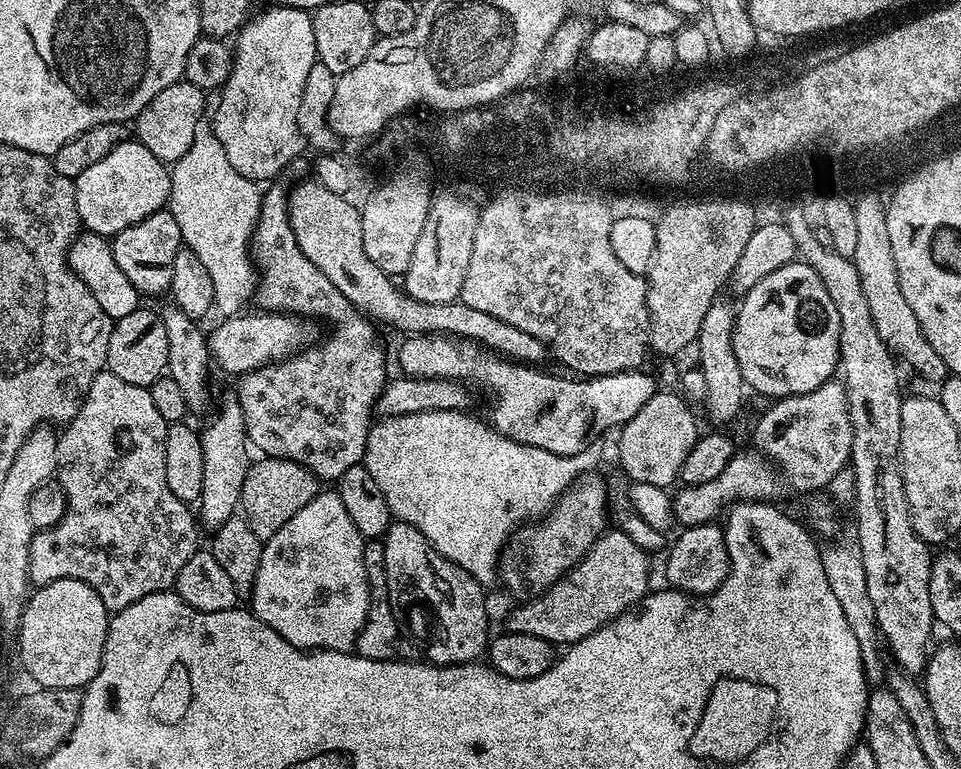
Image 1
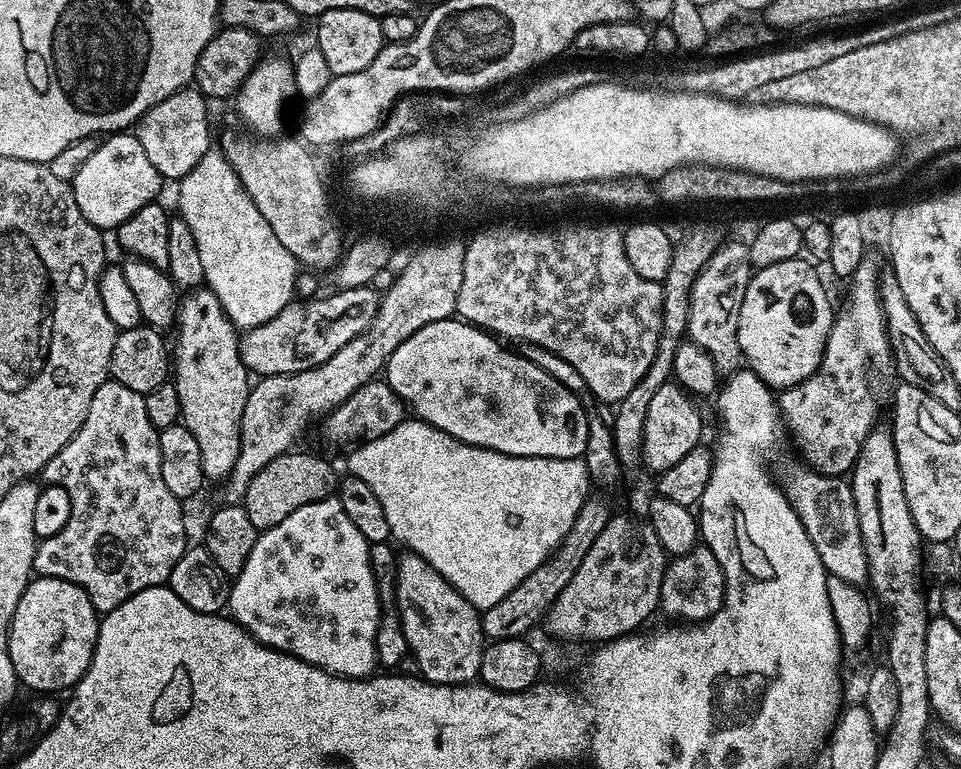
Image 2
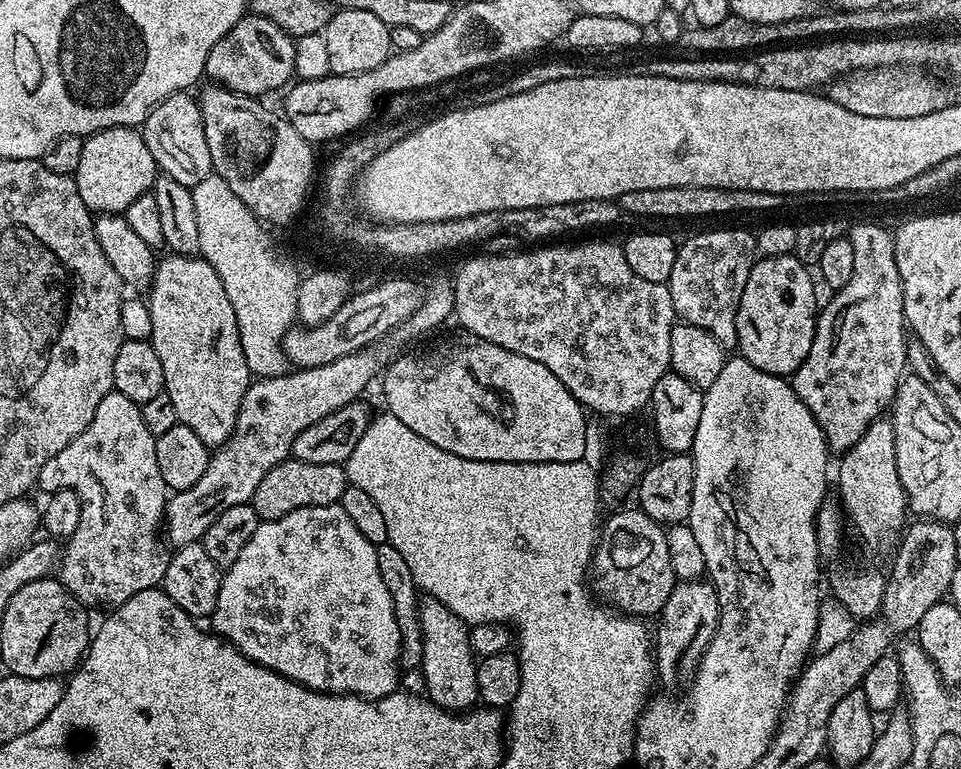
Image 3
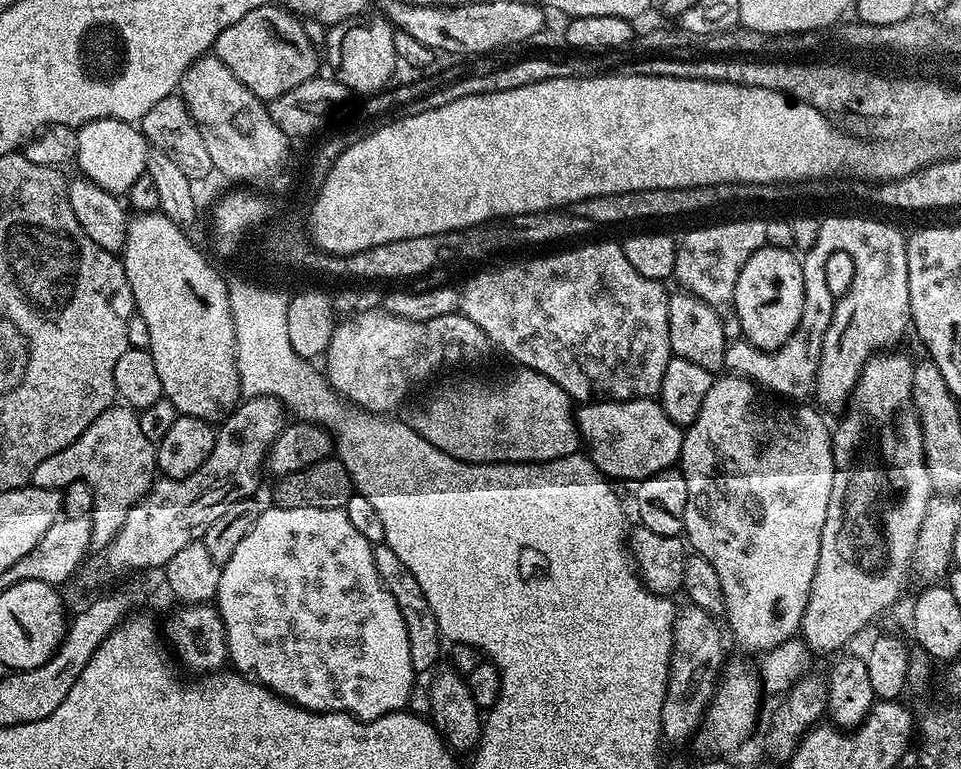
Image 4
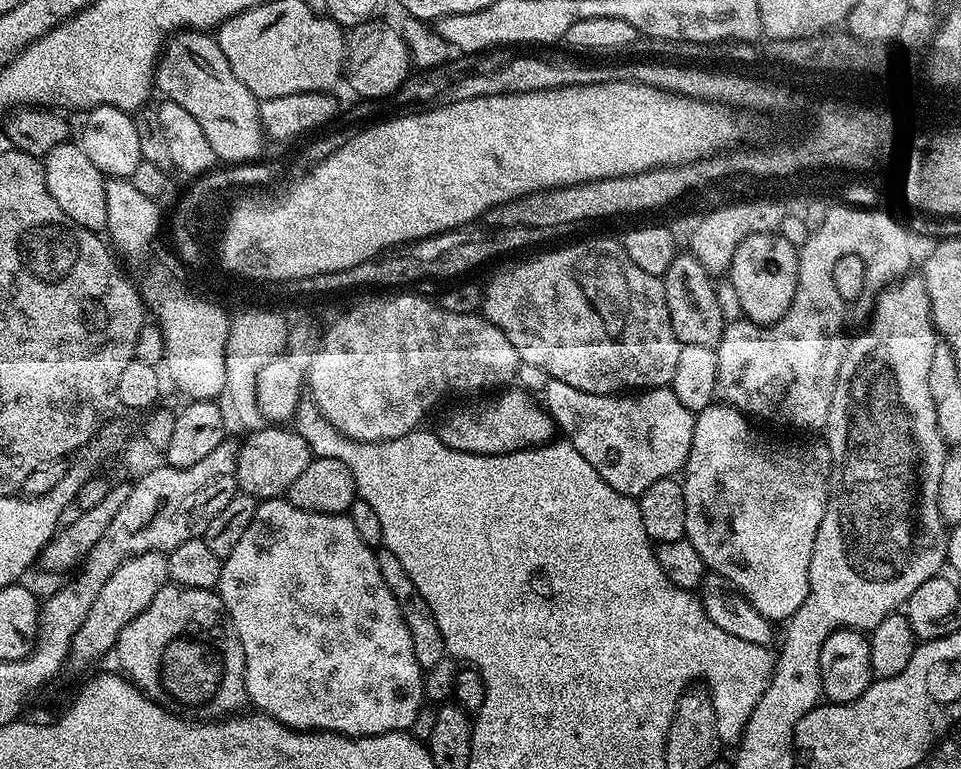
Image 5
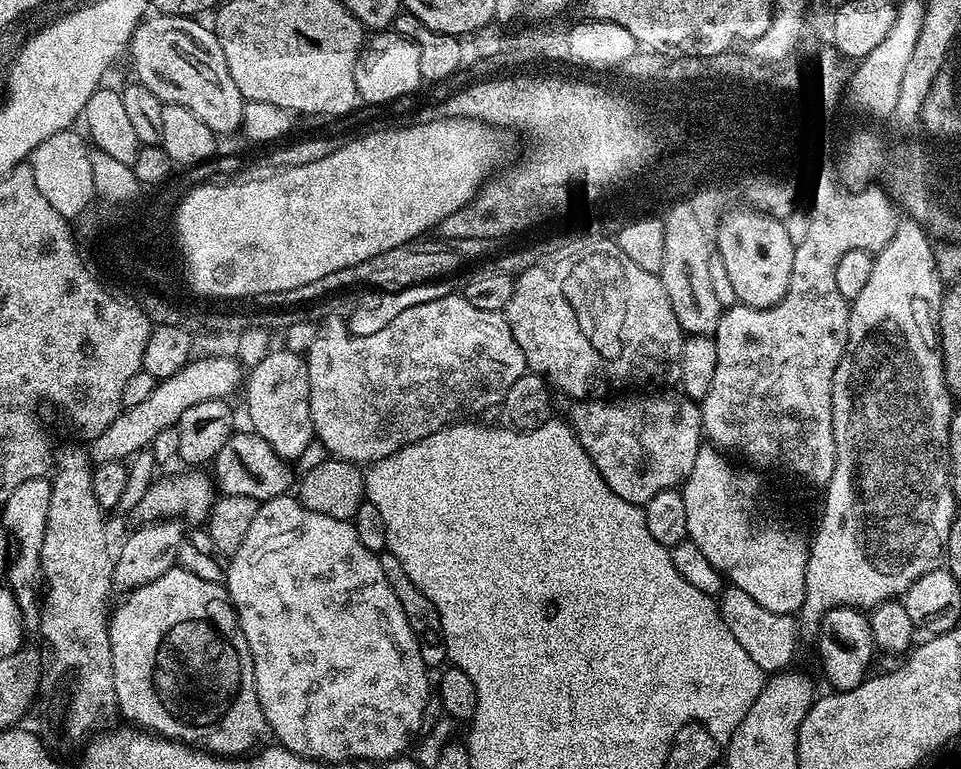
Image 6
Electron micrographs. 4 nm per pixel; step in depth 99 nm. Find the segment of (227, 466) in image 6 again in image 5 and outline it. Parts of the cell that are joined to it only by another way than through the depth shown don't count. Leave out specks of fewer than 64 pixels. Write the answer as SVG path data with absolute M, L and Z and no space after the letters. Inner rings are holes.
M288 426L264 427L268 428L260 428L257 432L250 433L245 438L244 444L242 440L236 453L237 489L245 496L255 496L257 501L283 497L289 486L294 482L294 478L298 478L298 474L302 474L302 470L306 470L306 466L314 459L310 446L306 442L306 438L302 438L302 434L298 434Z

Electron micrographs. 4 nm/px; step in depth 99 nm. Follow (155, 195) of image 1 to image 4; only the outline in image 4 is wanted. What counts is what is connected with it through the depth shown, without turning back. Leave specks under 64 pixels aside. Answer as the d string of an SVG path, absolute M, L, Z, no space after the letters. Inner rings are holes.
M98 118L94 122L81 124L76 129L76 133L78 134L78 150L74 161L75 167L80 167L78 169L79 175L98 186L102 186L102 190L126 194L130 190L130 186L134 186L134 182L138 182L138 178L145 175L150 145L144 133L135 123L118 118Z

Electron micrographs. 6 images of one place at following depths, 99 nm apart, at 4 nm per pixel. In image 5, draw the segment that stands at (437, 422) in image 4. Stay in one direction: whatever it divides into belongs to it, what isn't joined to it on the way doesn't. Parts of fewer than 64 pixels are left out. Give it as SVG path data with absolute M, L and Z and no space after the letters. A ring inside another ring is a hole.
M504 390L496 396L493 400L484 400L481 404L472 404L469 408L460 408L457 412L452 412L444 421L441 422L440 428L438 427L438 435L442 442L446 442L446 446L450 446L454 450L462 450L463 452L473 452L479 456L497 456L498 454L510 454L511 452L524 452L527 448L538 448L542 444L549 443L553 439L552 432L554 433L554 425L552 422L552 416L544 409L543 403L539 399L536 400L528 392L508 392L512 390Z

